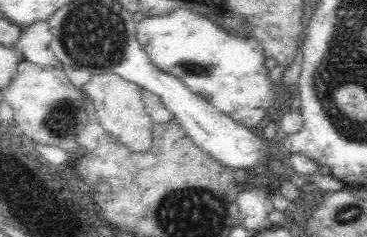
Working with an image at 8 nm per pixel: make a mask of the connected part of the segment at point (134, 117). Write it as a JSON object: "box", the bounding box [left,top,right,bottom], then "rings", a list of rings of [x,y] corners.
{"box":[84,73,154,153],"rings":[[[106,73],[106,75],[94,75],[84,89],[92,103],[96,105],[96,113],[100,119],[100,125],[110,133],[110,137],[116,137],[124,147],[128,147],[134,153],[146,153],[152,149],[154,143],[154,119],[146,111],[146,103],[142,99],[142,93],[136,83],[116,75],[116,73]]]}

